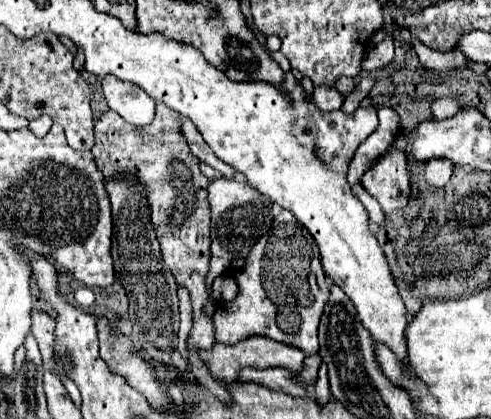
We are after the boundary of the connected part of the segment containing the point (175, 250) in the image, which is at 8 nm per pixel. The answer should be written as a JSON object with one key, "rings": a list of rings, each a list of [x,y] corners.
{"rings":[[[157,104],[155,120],[147,126],[131,126],[113,110],[99,116],[95,122],[95,146],[93,156],[99,170],[105,174],[105,182],[115,174],[129,174],[139,184],[145,186],[147,202],[151,208],[151,222],[161,244],[163,262],[175,274],[177,286],[189,290],[193,306],[193,328],[187,336],[187,362],[195,376],[195,382],[203,390],[211,392],[223,402],[231,402],[227,384],[213,378],[207,370],[207,364],[199,352],[209,352],[215,346],[215,326],[213,320],[203,312],[209,302],[209,292],[205,286],[209,260],[211,260],[210,223],[211,212],[207,204],[207,184],[209,180],[199,170],[199,158],[195,158],[187,146],[187,140],[181,132],[181,114],[175,110]]]}

